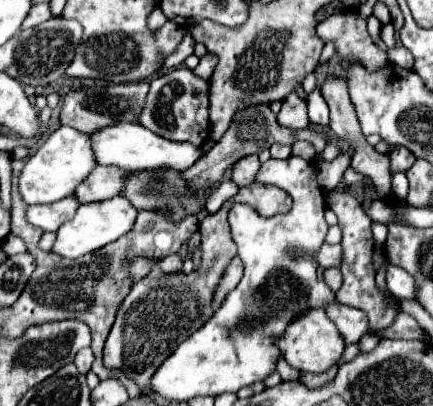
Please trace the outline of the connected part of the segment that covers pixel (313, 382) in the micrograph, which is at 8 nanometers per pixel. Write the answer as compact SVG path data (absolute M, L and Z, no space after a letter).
M334 366L331 370L327 371L327 374L319 374L319 376L315 376L315 374L301 374L301 378L299 378L299 382L303 382L307 388L321 388L321 386L325 386L328 382L331 382L336 373L338 371L338 366Z

